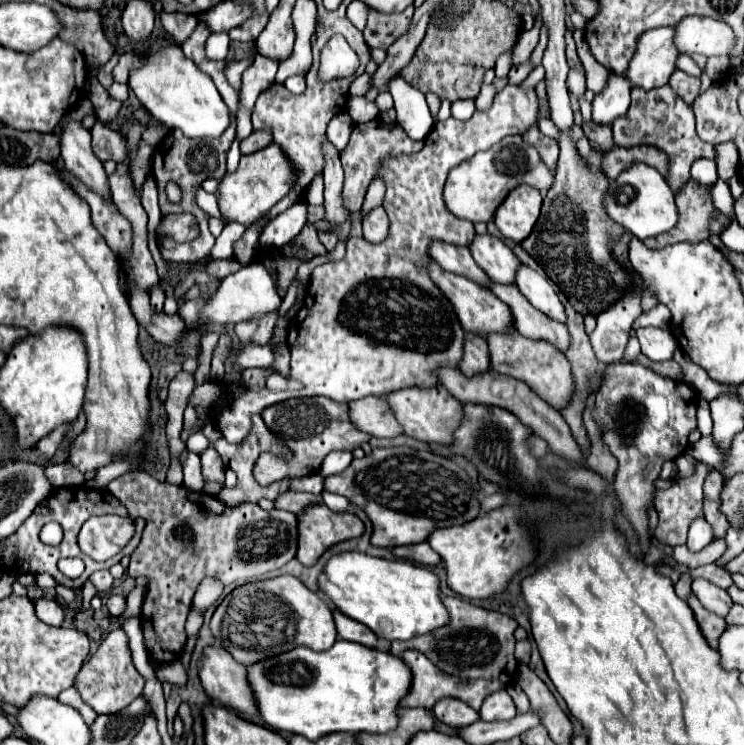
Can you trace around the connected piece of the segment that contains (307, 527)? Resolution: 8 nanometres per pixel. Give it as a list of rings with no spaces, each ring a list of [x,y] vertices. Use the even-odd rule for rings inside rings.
[[[325,504],[311,506],[299,516],[297,560],[303,566],[313,566],[327,548],[337,542],[359,538],[363,532],[365,526],[355,514],[335,514]]]

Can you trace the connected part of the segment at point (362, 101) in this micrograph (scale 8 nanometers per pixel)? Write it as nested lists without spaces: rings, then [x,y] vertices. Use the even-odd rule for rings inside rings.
[[[349,96],[347,100],[347,114],[355,124],[369,122],[379,116],[379,108],[375,106],[373,100],[367,100],[365,96]]]

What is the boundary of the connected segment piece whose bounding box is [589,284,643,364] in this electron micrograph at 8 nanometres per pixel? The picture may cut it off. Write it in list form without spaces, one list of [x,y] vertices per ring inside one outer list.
[[[633,284],[613,306],[597,316],[597,328],[589,338],[599,362],[611,364],[623,358],[631,324],[641,312],[641,288]]]

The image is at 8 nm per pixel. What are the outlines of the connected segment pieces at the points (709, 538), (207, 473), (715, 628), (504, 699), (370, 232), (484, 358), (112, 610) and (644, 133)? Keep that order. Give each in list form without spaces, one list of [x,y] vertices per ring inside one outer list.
[[[695,518],[689,526],[689,536],[687,536],[687,548],[691,552],[699,552],[703,550],[707,544],[711,544],[715,538],[713,528],[707,524],[705,518]]]
[[[207,448],[201,454],[201,464],[203,464],[203,478],[205,482],[217,482],[225,484],[225,466],[221,462],[221,456],[217,454],[215,448]]]
[[[691,594],[691,596],[689,596],[687,604],[691,606],[691,610],[693,610],[693,616],[695,616],[697,624],[701,626],[701,632],[705,634],[705,640],[707,640],[707,644],[709,644],[713,650],[717,650],[719,636],[721,636],[721,634],[725,632],[725,628],[727,628],[727,622],[725,622],[725,618],[721,618],[721,616],[715,616],[715,614],[707,612],[707,610],[701,606],[701,602],[695,598],[695,594]]]
[[[497,690],[489,694],[489,698],[485,698],[479,714],[481,714],[481,720],[495,722],[495,720],[511,720],[515,718],[517,712],[511,696],[505,690]]]
[[[379,206],[365,216],[365,238],[373,244],[379,244],[387,238],[387,234],[389,234],[389,220],[385,210]]]
[[[467,332],[465,334],[465,356],[459,364],[459,370],[473,378],[477,374],[485,374],[489,370],[489,346],[487,346],[487,340],[483,336],[477,336],[477,334],[471,334]]]
[[[109,596],[107,608],[109,608],[109,614],[113,618],[123,616],[123,612],[125,612],[125,596]]]
[[[667,84],[661,88],[653,88],[653,90],[643,90],[639,86],[635,86],[631,92],[631,98],[633,98],[633,102],[631,102],[629,112],[613,122],[615,144],[625,146],[625,148],[655,146],[655,148],[663,150],[671,160],[671,172],[667,176],[667,182],[671,184],[673,190],[679,190],[689,180],[689,176],[691,176],[689,170],[695,160],[715,158],[713,144],[701,142],[701,138],[697,138],[695,116],[693,116],[691,106],[681,102],[681,98],[677,98]]]

